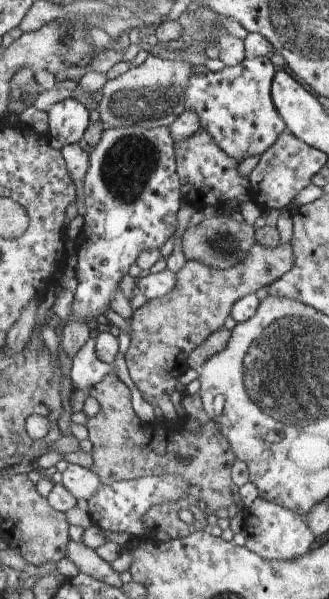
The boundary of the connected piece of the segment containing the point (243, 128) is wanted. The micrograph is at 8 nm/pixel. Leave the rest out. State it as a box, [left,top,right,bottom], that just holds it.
[186,56,288,160]

